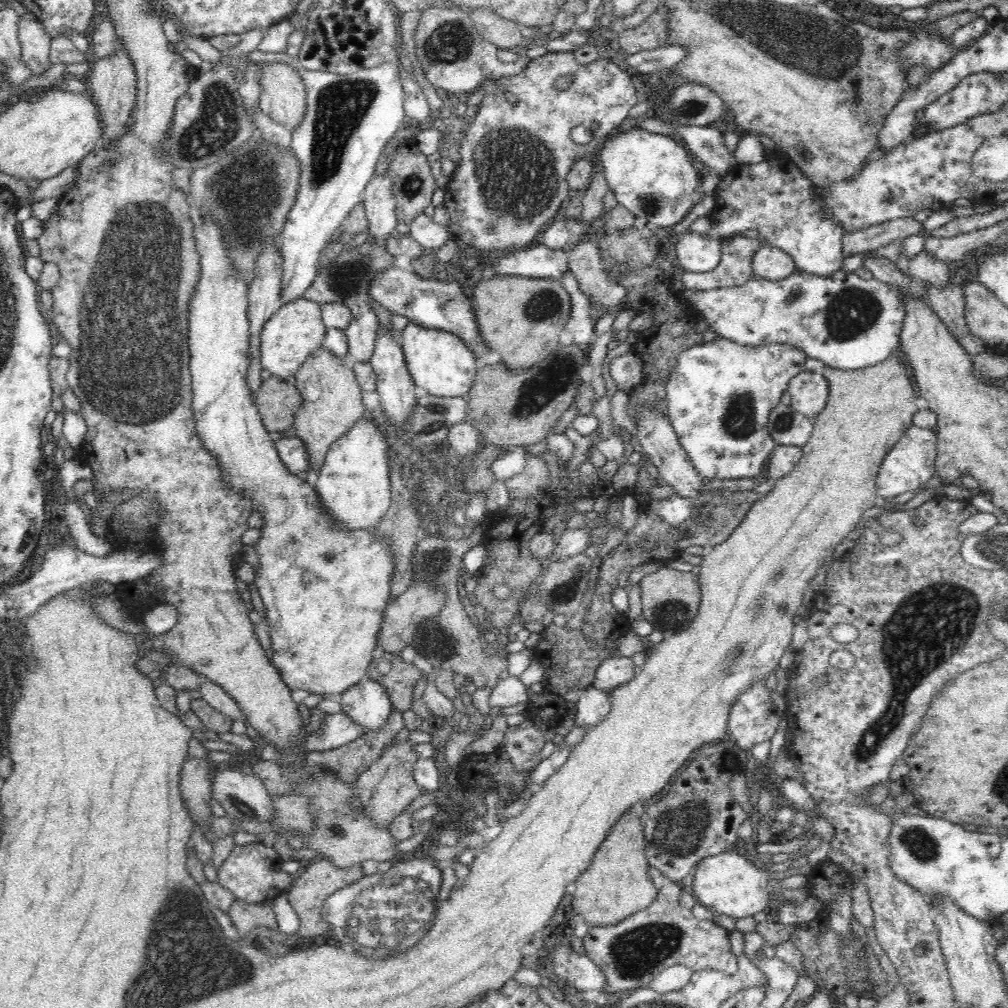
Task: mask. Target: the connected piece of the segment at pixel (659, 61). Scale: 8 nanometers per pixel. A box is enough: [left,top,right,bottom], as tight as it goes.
[620,45,688,75]

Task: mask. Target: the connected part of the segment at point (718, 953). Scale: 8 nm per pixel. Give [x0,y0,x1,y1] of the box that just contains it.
[583,867,738,993]

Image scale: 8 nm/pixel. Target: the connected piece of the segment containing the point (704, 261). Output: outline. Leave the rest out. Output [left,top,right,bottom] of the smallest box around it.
[676,231,722,272]

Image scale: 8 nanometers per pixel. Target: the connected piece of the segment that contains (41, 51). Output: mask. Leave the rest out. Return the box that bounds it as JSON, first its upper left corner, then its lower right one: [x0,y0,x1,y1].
[18,14,51,75]

